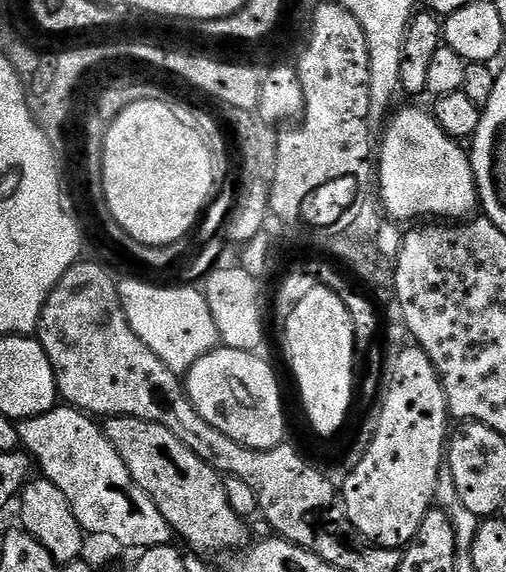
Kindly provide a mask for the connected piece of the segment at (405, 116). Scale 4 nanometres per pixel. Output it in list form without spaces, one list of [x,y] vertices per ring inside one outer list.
[[[402,108],[398,113],[395,111],[389,117],[388,123],[385,125],[386,133],[382,136],[382,153],[380,151],[376,156],[376,184],[382,187],[382,204],[386,207],[386,212],[391,221],[403,222],[402,220],[414,220],[417,216],[430,216],[426,218],[466,218],[471,215],[473,208],[479,207],[478,203],[478,187],[476,186],[476,178],[474,171],[470,165],[469,151],[459,141],[453,140],[445,130],[440,126],[440,122],[434,117],[433,111],[422,108]]]

